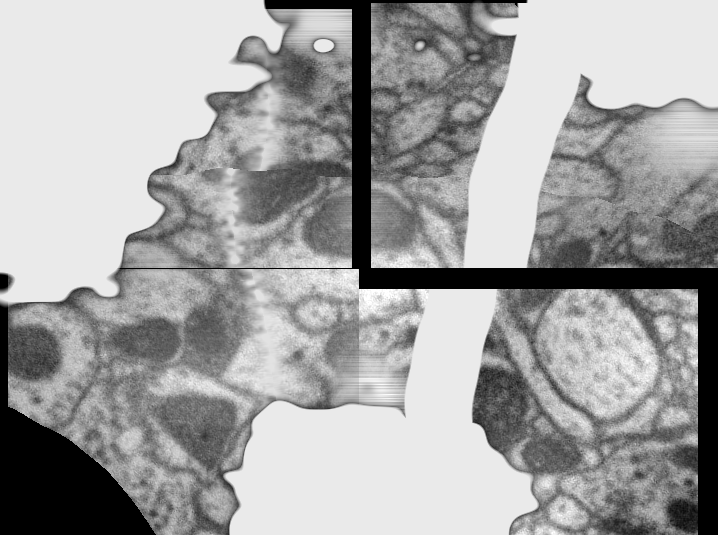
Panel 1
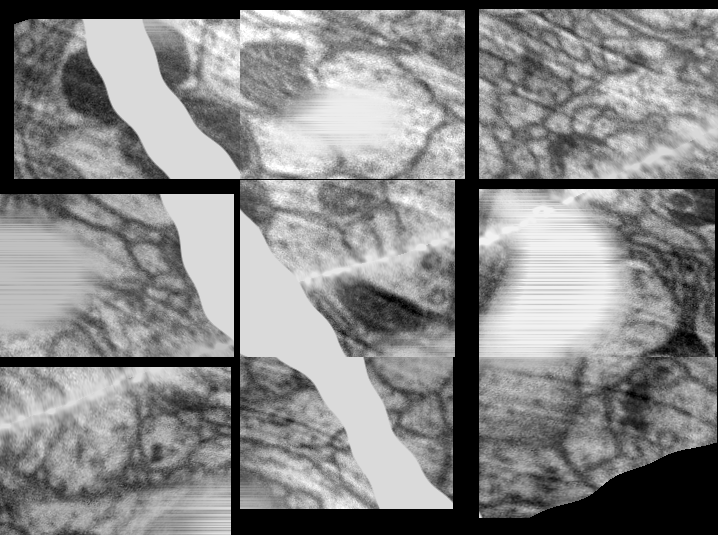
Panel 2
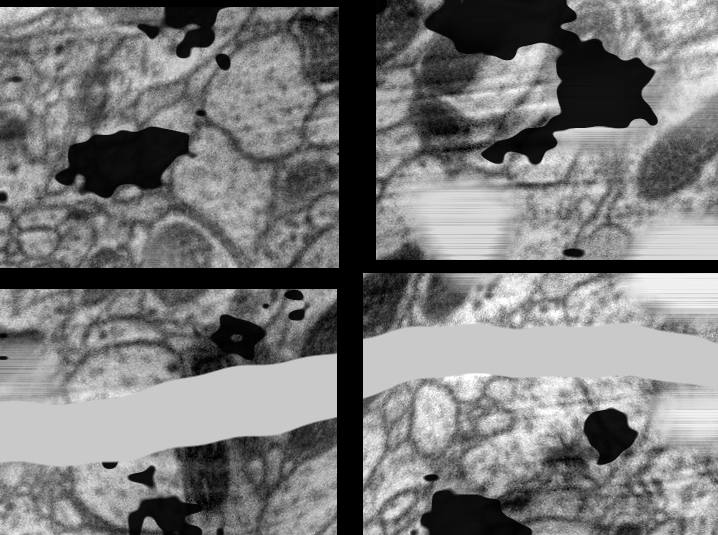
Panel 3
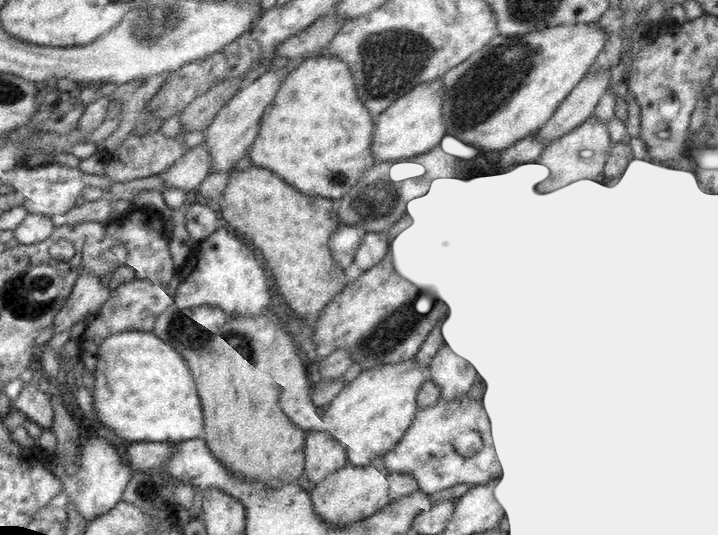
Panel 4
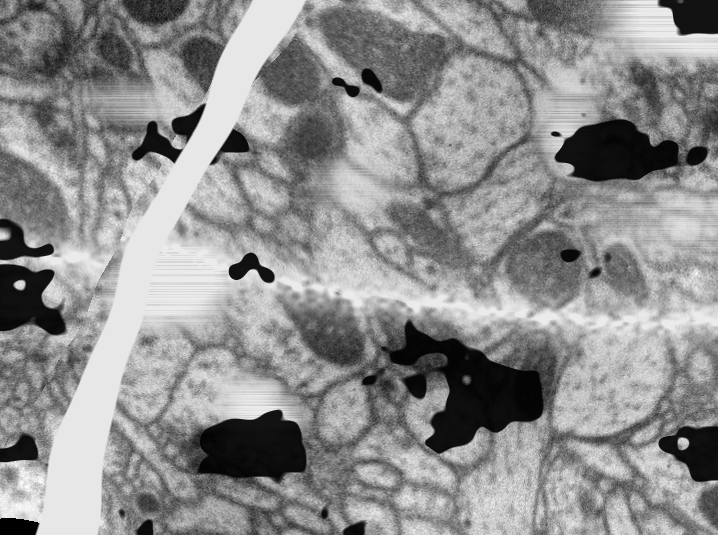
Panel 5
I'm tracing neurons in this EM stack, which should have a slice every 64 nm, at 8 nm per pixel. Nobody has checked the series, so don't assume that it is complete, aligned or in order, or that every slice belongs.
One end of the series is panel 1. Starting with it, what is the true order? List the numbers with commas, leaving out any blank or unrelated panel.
1, 5, 3, 2, 4

